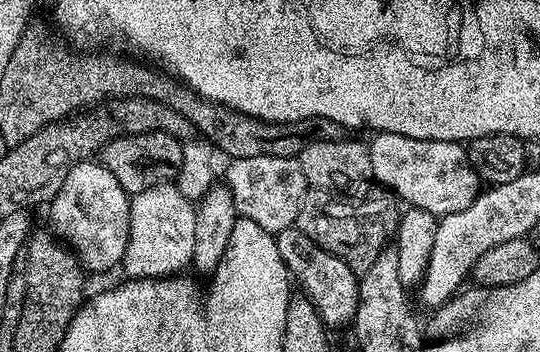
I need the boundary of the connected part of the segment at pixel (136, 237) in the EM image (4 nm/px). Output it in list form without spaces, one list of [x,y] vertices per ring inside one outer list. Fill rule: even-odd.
[[[172,183],[154,184],[136,193],[129,202],[129,241],[123,259],[124,275],[134,280],[159,280],[184,273],[184,268],[188,269],[192,262],[195,220],[194,201],[185,198]]]

